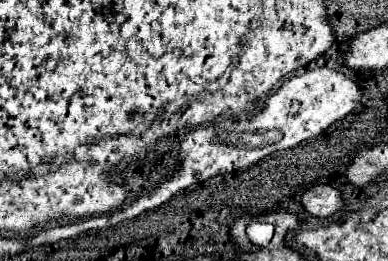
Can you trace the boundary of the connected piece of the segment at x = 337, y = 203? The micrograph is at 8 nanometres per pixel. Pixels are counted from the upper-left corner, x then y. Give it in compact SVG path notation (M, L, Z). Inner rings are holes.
M319 184L319 186L311 188L309 192L305 192L301 202L309 214L323 216L323 218L333 216L335 212L345 208L343 194L337 188L327 186L327 184Z

